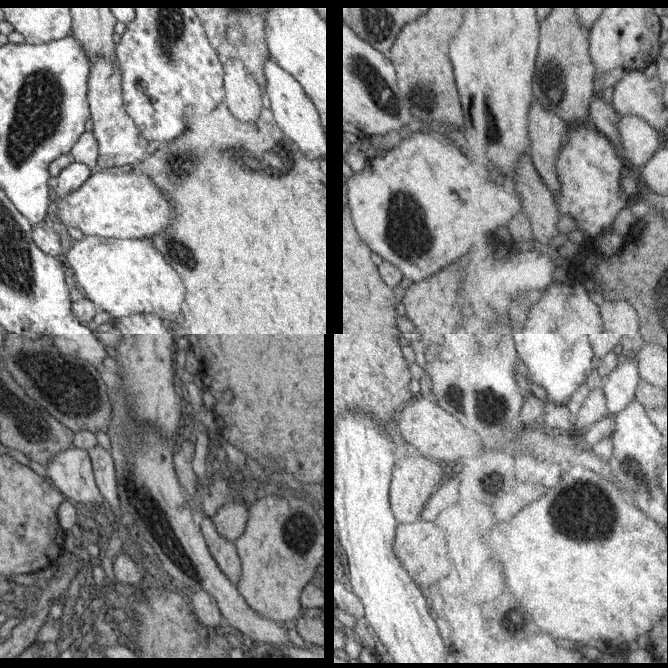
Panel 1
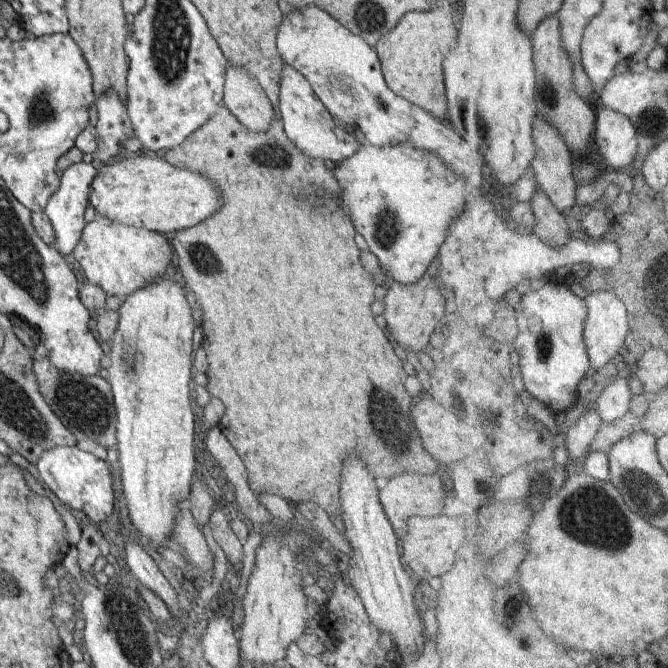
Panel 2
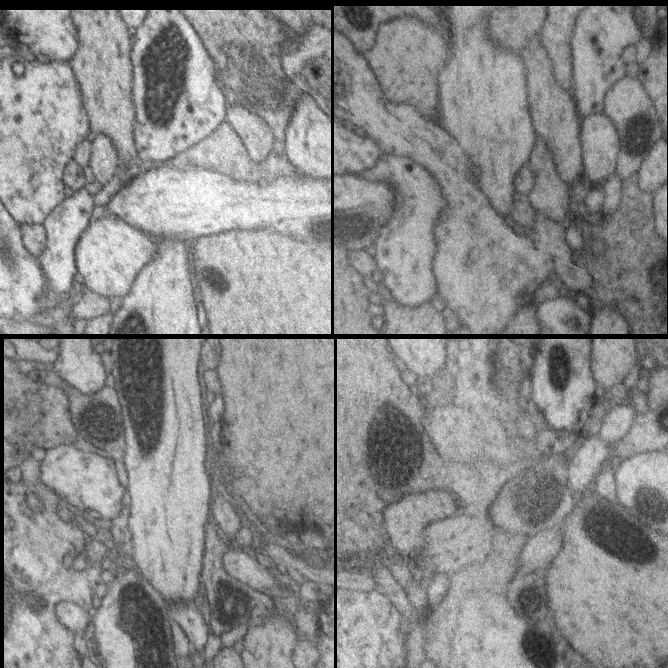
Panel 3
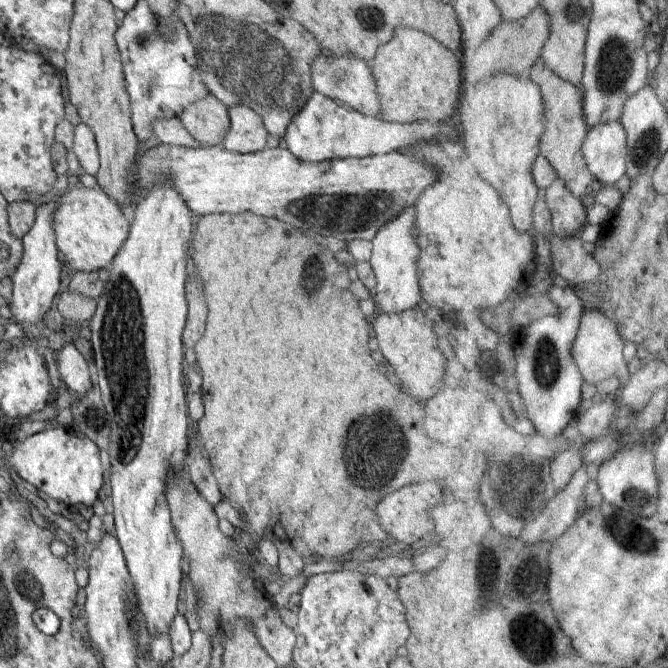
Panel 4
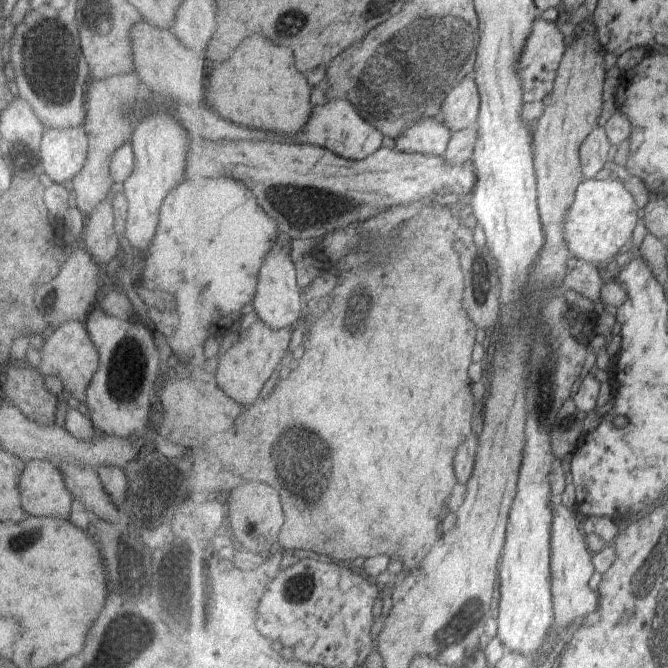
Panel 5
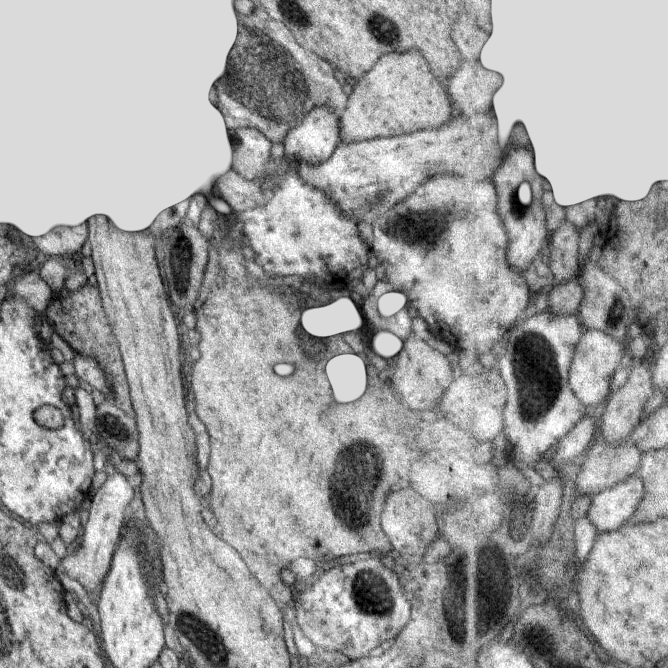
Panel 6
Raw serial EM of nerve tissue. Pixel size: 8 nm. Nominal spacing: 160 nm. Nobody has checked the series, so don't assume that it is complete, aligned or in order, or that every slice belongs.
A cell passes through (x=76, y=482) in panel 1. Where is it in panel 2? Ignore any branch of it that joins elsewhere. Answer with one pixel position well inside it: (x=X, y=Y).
(x=83, y=481)

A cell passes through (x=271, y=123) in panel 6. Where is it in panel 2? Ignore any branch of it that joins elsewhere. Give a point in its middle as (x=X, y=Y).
(x=245, y=23)

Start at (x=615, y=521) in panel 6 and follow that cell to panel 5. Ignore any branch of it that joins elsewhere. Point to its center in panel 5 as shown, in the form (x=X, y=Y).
(x=39, y=489)

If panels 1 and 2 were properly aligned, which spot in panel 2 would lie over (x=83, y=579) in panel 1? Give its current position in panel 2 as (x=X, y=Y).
(x=94, y=589)

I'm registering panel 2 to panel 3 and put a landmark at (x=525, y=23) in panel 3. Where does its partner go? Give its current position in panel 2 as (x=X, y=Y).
(x=536, y=24)

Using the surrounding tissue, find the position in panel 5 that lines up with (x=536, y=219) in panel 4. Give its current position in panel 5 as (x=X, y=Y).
(x=131, y=219)

